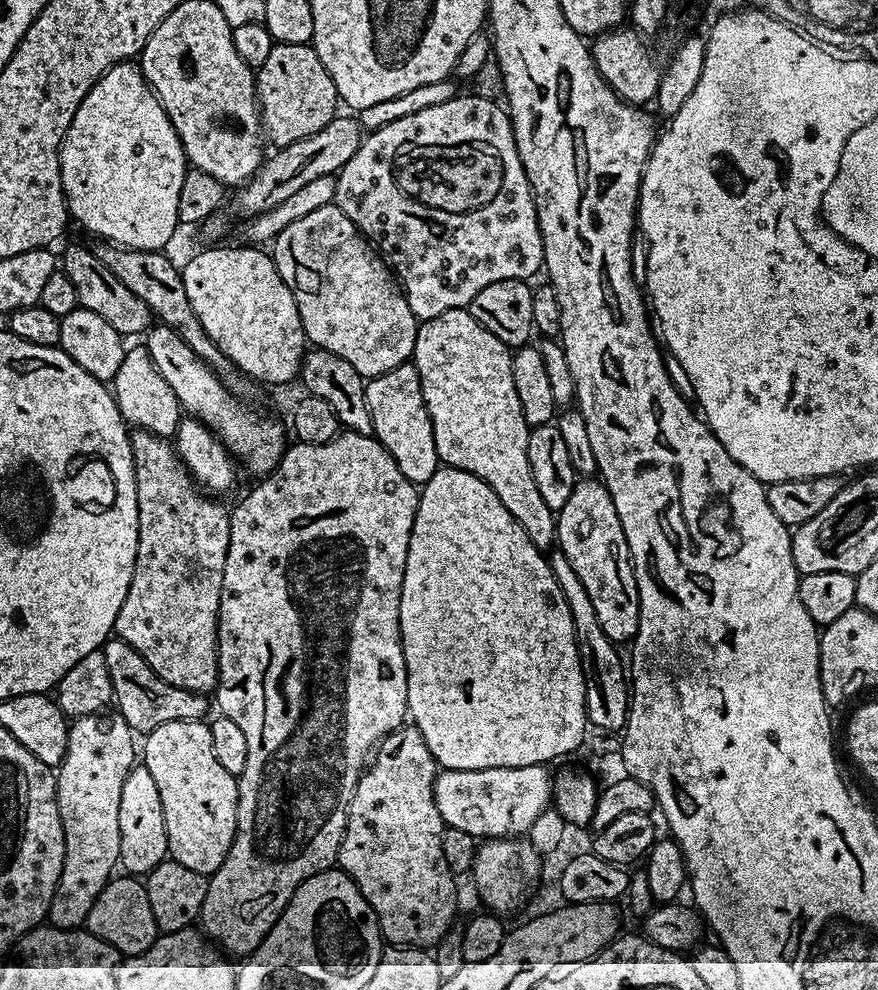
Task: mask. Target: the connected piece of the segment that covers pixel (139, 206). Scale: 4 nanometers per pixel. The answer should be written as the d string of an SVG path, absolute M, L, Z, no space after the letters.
M132 62L110 66L99 76L94 82L94 86L86 94L86 98L82 98L82 102L66 130L64 142L60 146L60 177L64 183L64 195L68 201L71 219L75 223L77 220L86 231L100 236L96 238L99 238L101 241L115 244L122 248L133 248L134 250L159 252L167 249L167 244L171 242L172 235L175 234L176 228L178 229L180 224L180 219L178 218L178 194L182 194L182 182L184 181L184 175L188 173L189 167L188 157L184 154L184 147L180 141L180 136L174 130L164 105L160 103L155 92L148 87L148 80L143 72Z

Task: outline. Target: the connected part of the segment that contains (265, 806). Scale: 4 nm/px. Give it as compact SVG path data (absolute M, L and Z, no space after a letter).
M341 431L340 435L335 436L330 442L325 444L301 444L292 442L287 445L282 454L282 458L278 462L278 466L273 472L269 472L256 485L237 502L236 505L231 505L228 521L230 522L230 546L226 550L226 566L222 570L222 598L218 606L218 626L216 627L216 649L218 650L218 678L214 689L214 704L218 707L219 715L230 718L242 730L242 734L246 737L246 770L238 777L238 791L236 794L236 833L232 839L232 843L228 845L228 853L226 858L220 861L218 870L213 872L208 877L208 889L206 890L206 898L204 905L198 917L199 923L204 923L203 931L206 933L209 941L217 940L223 951L229 957L247 958L255 952L256 947L262 943L268 936L269 930L276 925L276 920L284 913L284 907L290 902L290 898L298 890L298 886L302 882L306 882L306 878L310 878L319 872L329 871L337 863L340 854L340 843L346 831L346 822L348 821L348 807L350 806L350 798L354 794L354 790L360 781L360 775L364 773L366 765L369 763L370 757L373 755L374 749L385 736L388 736L397 728L401 727L409 719L408 714L408 675L406 674L406 658L402 650L402 642L400 641L400 595L402 594L402 578L406 570L406 554L410 546L410 534L414 530L414 518L418 514L418 502L420 501L421 489L410 482L410 478L406 478L406 474L402 474L402 470L398 470L398 462L394 462L394 458L390 455L383 446L376 441L375 436L363 436L357 432Z

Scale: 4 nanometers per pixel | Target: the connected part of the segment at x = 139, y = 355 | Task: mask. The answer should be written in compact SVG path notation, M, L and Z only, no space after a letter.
M145 345L129 347L125 351L122 365L119 366L118 374L112 381L112 393L116 398L119 412L129 425L164 439L175 435L182 418L180 400L174 394L174 390L167 385L166 378L162 378L162 374L153 365Z

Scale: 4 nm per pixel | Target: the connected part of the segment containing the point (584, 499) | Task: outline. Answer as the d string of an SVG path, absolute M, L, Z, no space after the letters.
M577 479L566 506L558 509L556 544L559 551L566 554L570 566L574 566L574 574L578 574L582 586L586 586L586 594L590 594L590 602L594 602L594 610L598 613L598 622L602 622L602 630L606 630L606 638L610 638L617 646L635 640L640 625L640 599L634 566L626 546L626 534L622 534L622 522L618 522L618 510L614 510L614 498L610 498L608 487L599 479Z

